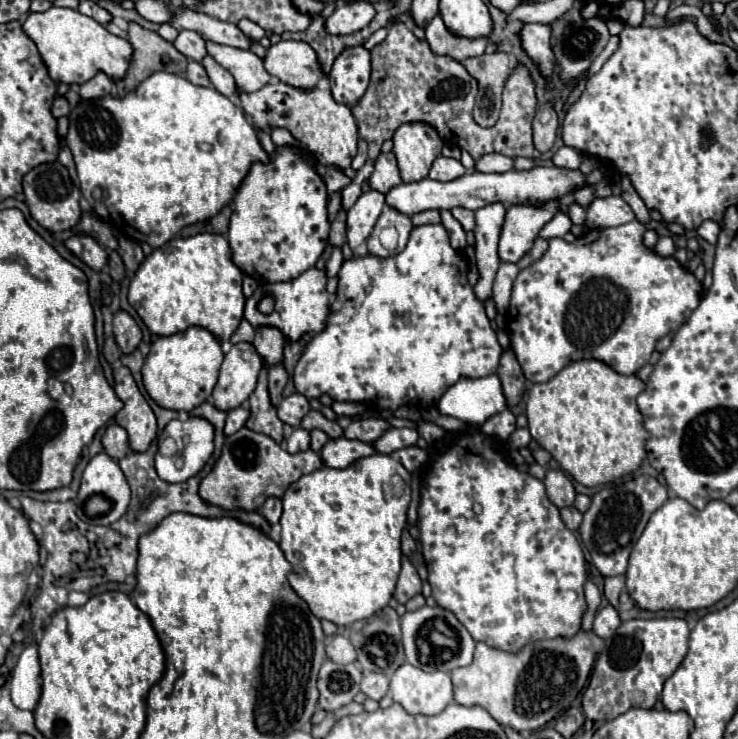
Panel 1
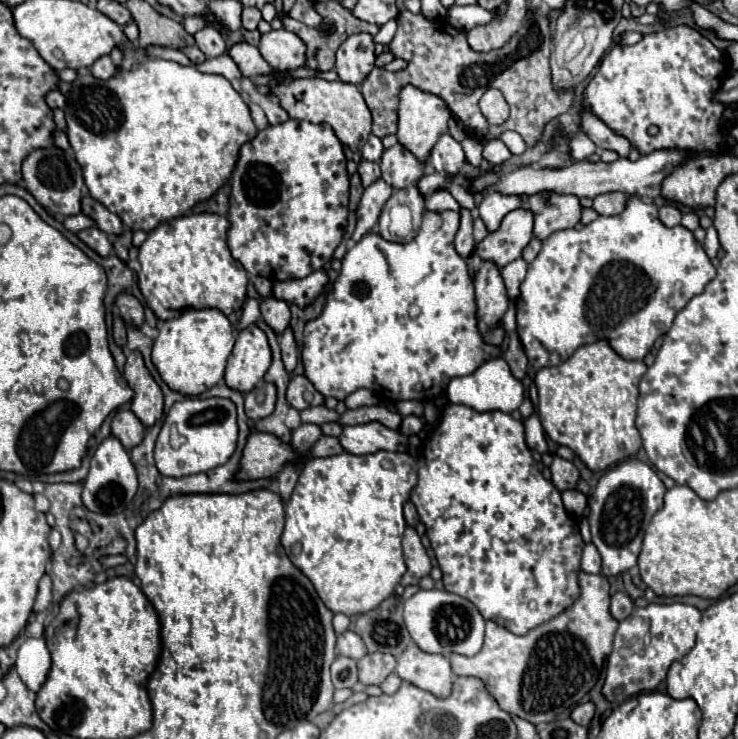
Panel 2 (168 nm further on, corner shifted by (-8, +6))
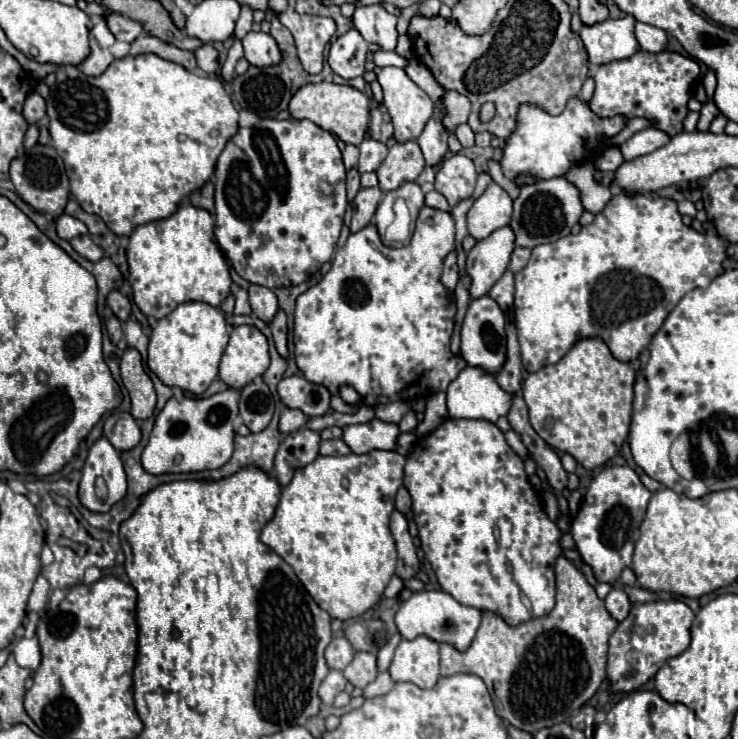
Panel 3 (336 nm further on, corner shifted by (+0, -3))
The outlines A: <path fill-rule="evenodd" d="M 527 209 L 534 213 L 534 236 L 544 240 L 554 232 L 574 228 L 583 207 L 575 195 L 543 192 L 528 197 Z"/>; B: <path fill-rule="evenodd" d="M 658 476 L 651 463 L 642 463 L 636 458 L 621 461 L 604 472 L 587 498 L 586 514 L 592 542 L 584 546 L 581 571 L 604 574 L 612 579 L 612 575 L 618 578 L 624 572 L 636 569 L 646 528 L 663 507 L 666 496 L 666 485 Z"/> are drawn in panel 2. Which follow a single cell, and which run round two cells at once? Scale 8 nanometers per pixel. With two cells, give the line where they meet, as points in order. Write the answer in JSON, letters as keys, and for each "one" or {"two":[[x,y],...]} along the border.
{"A":"one","B":{"two":[[591,542],[600,558],[601,573]]}}

